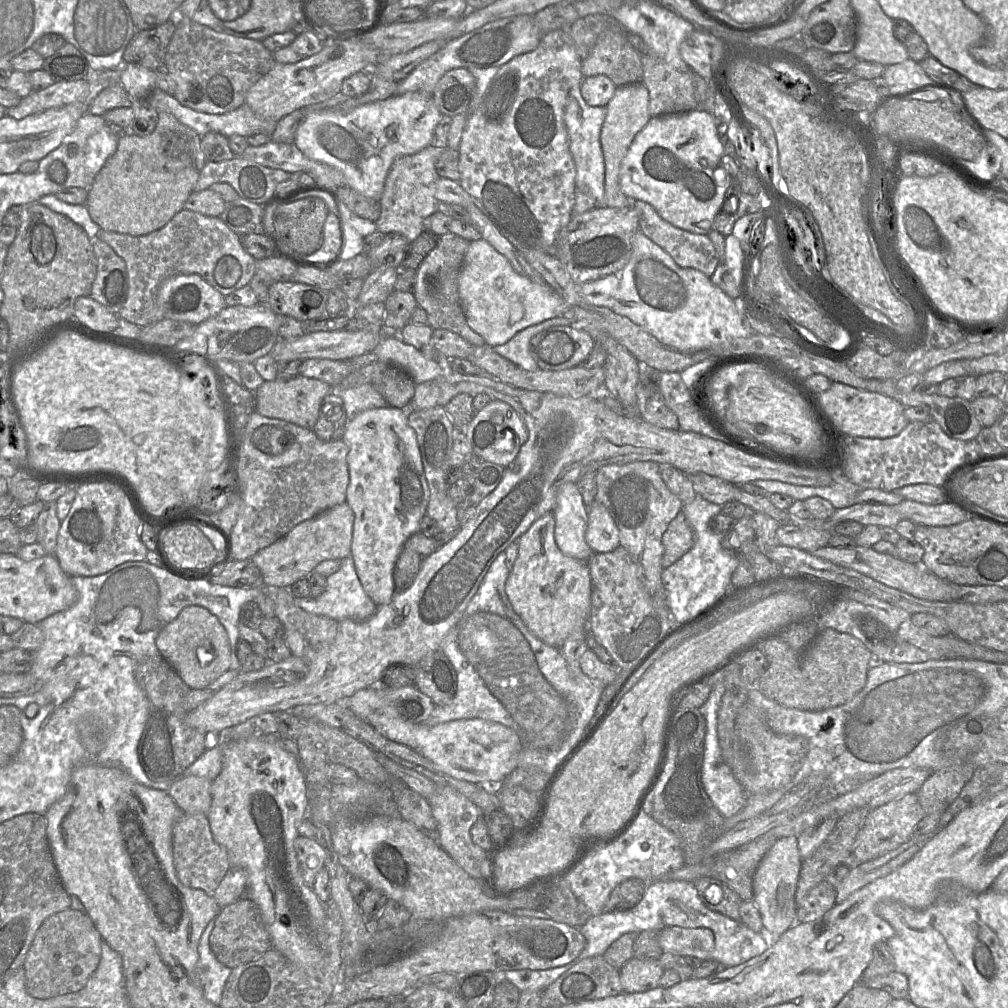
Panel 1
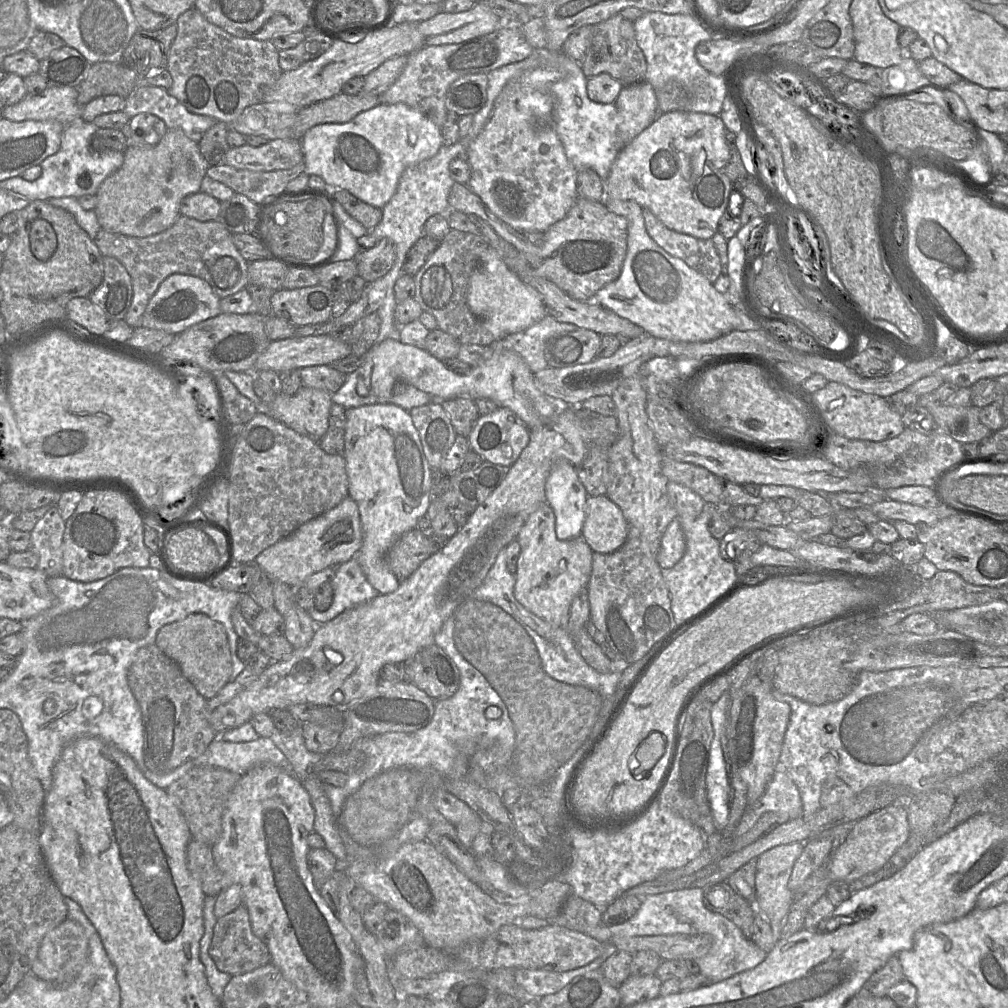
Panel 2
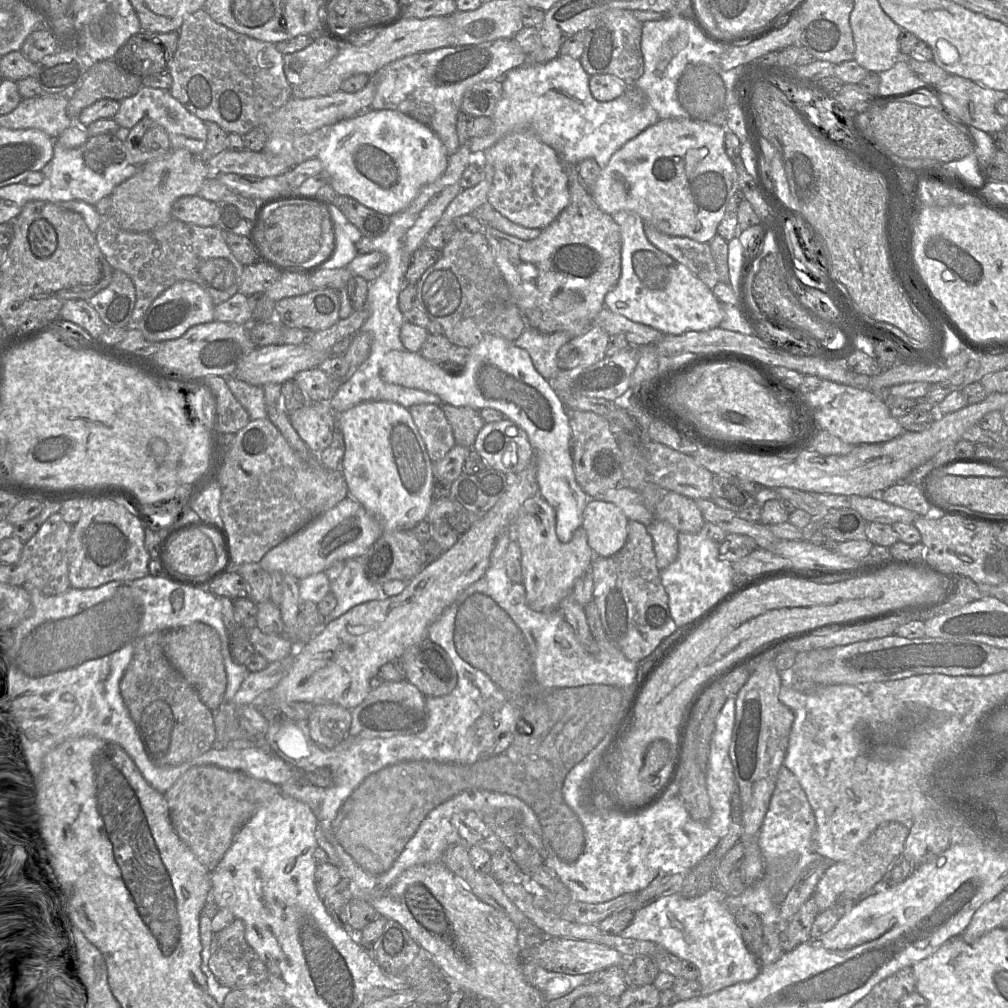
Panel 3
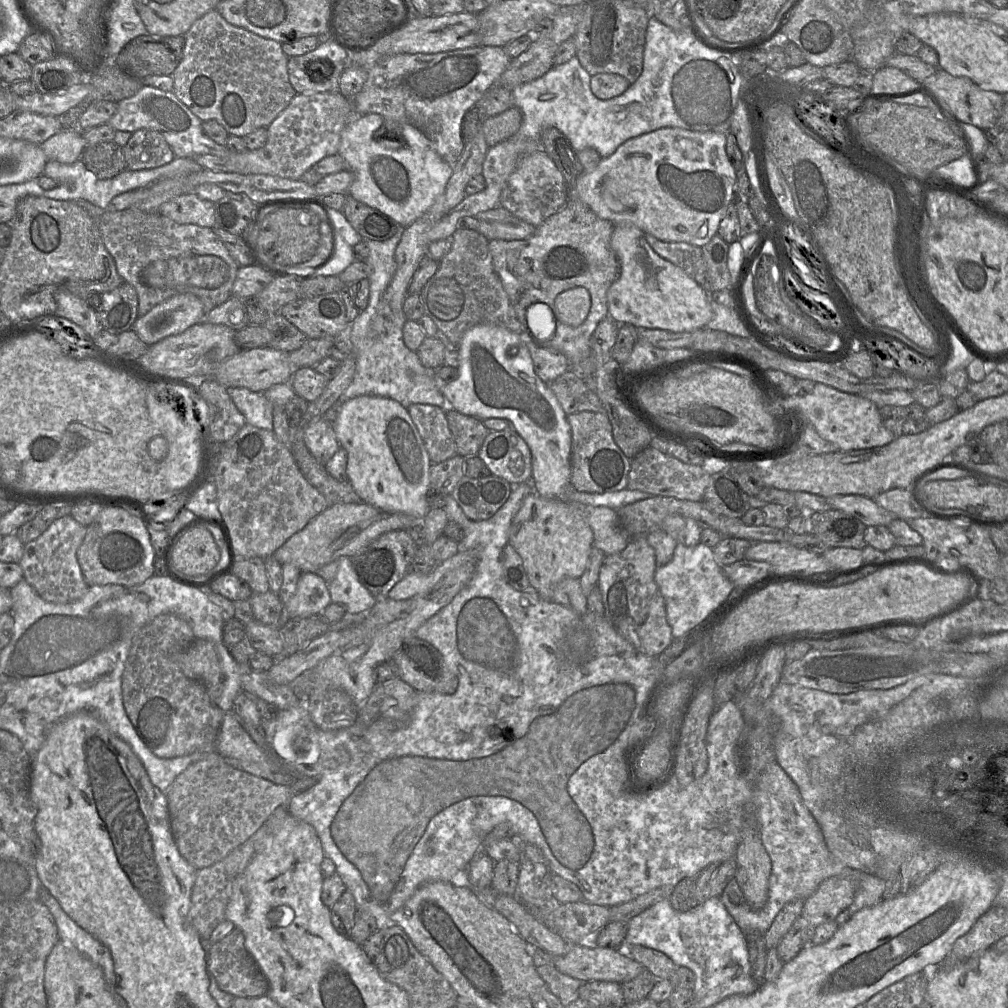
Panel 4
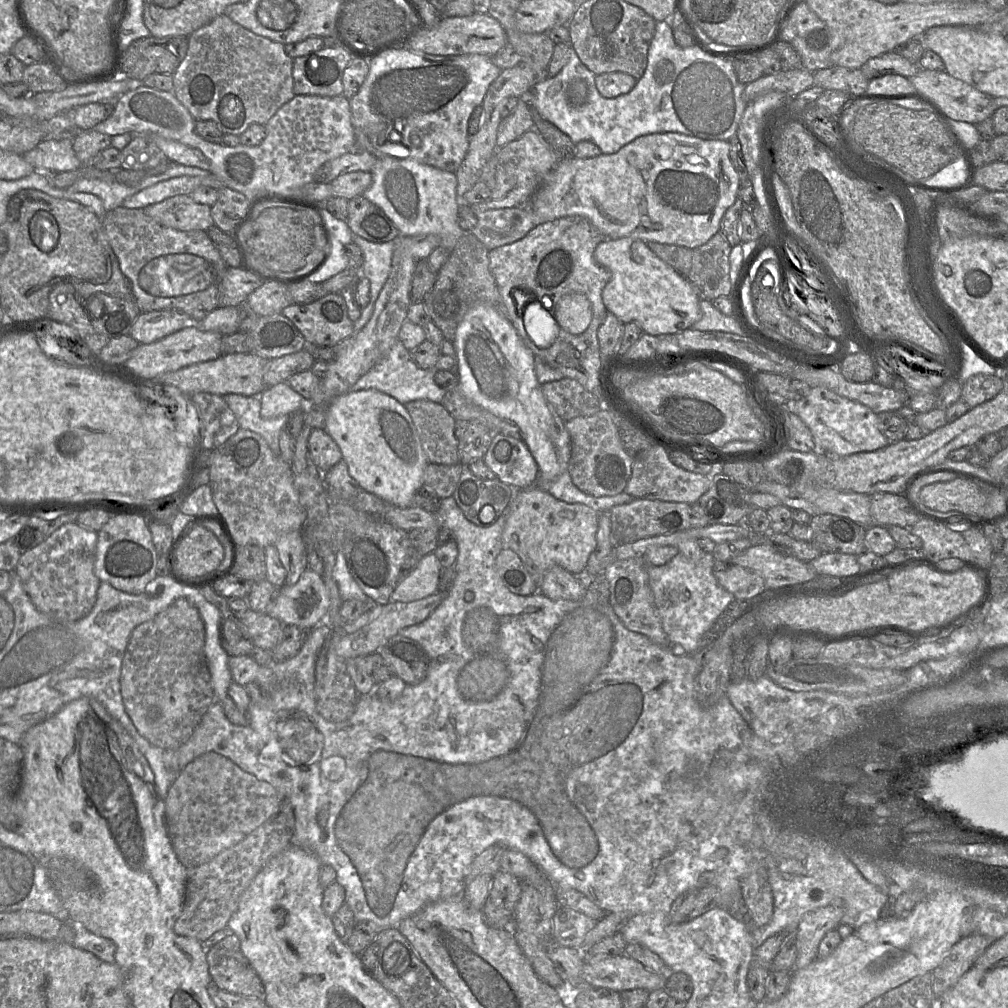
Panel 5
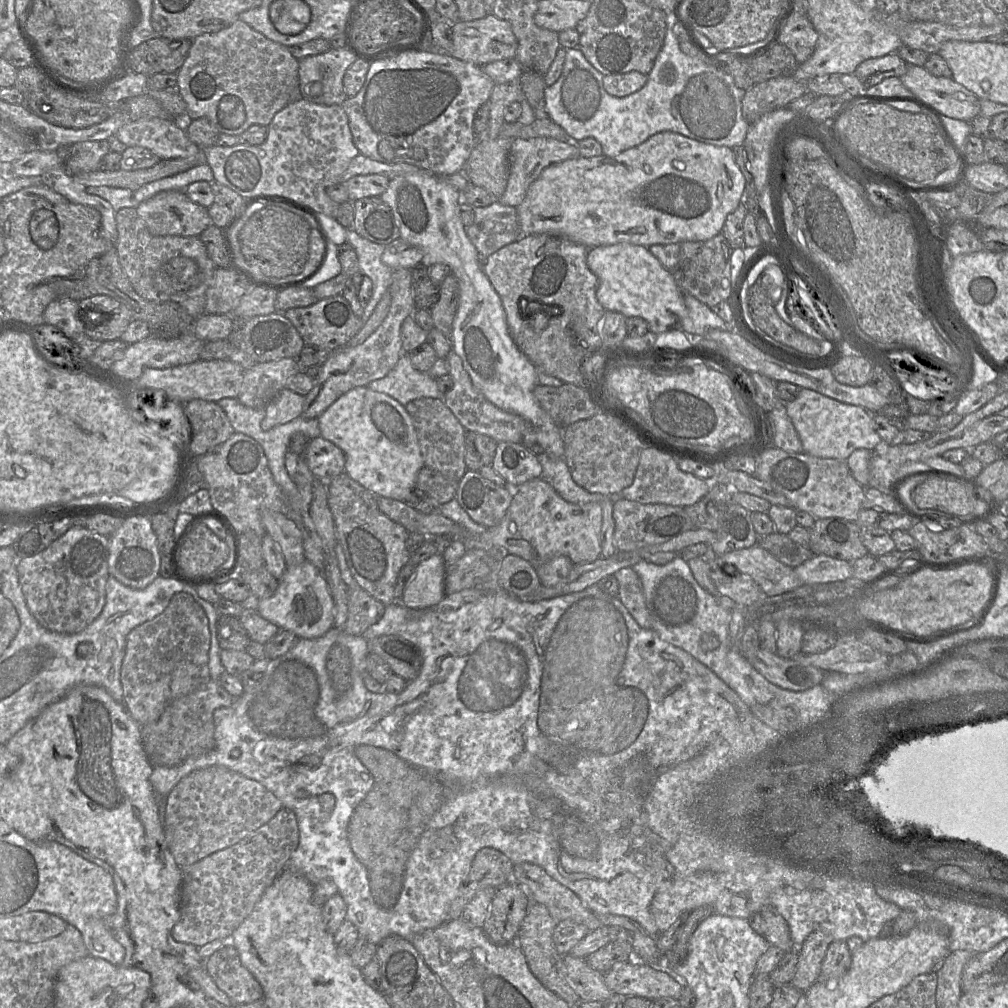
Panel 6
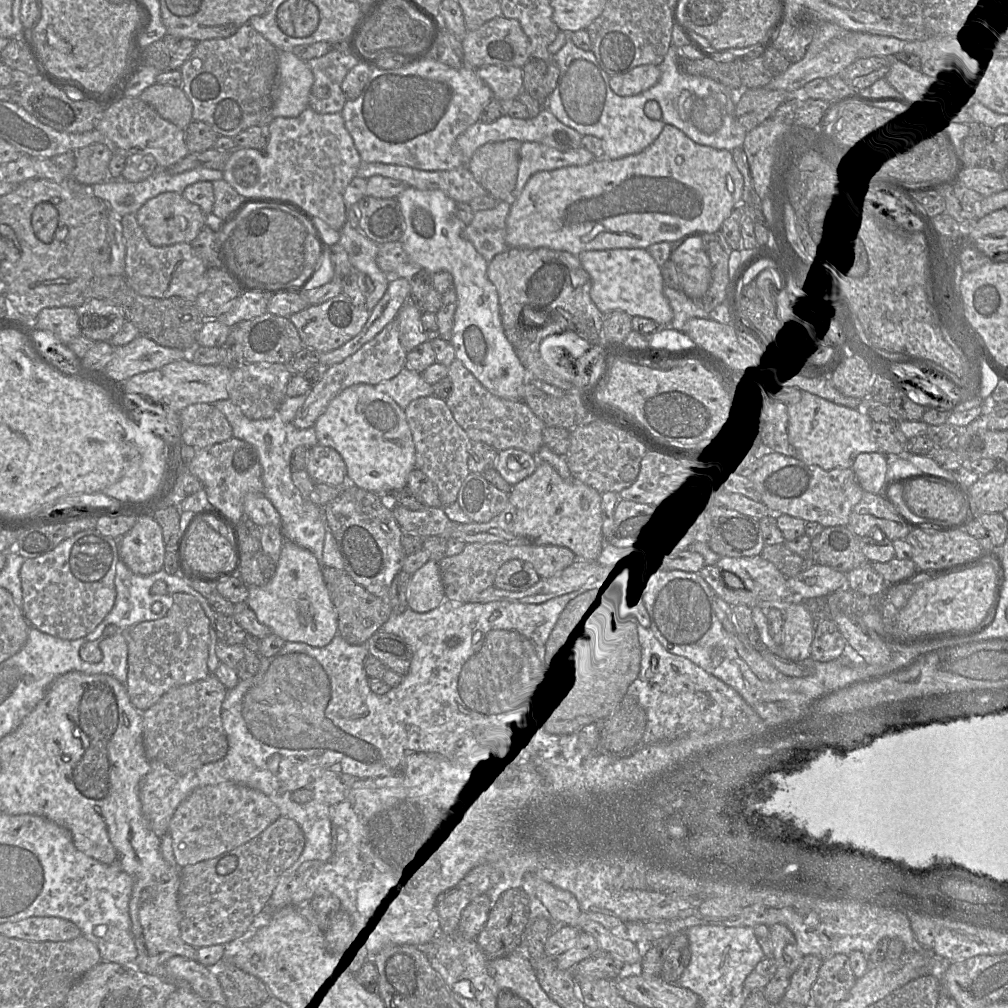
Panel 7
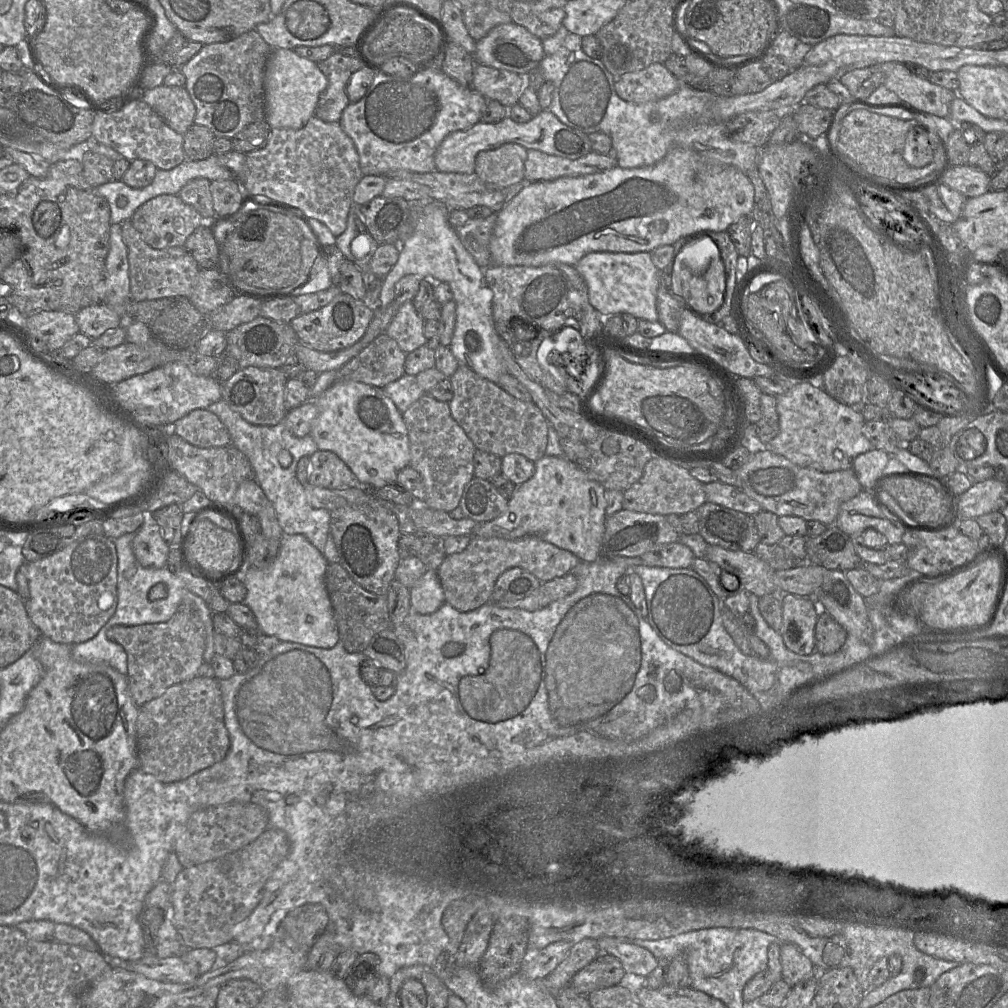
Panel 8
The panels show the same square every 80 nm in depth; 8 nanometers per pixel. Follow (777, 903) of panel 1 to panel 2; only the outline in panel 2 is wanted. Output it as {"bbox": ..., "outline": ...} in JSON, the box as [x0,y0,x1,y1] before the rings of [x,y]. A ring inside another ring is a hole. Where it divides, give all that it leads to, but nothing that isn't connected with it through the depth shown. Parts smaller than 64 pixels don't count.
{"bbox":[754,842,804,937],"outline":[[[804,842],[779,845],[765,851],[757,859],[754,905],[756,910],[765,916],[773,931],[776,932],[777,937],[779,928],[784,923],[794,899],[794,895],[788,887],[788,882],[794,864],[803,851],[803,847]]]}

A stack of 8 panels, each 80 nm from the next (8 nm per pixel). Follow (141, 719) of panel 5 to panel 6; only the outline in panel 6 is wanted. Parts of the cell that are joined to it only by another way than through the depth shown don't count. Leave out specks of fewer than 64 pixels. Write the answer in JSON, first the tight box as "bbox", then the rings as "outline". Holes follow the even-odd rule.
{"bbox":[120,592,211,725],"outline":[[[185,592],[176,593],[161,614],[127,635],[120,674],[122,703],[139,725],[156,721],[172,700],[204,687],[211,680],[209,649],[208,618]]]}

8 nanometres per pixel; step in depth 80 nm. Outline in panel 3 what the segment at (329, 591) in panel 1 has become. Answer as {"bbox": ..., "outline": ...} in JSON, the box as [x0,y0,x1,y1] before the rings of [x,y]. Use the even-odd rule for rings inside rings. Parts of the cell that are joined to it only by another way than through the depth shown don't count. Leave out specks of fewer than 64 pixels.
{"bbox":[325,558,386,623],"outline":[[[361,558],[345,561],[341,574],[330,584],[330,592],[337,599],[337,605],[325,617],[326,623],[340,617],[356,605],[386,597],[381,587],[368,579]]]}

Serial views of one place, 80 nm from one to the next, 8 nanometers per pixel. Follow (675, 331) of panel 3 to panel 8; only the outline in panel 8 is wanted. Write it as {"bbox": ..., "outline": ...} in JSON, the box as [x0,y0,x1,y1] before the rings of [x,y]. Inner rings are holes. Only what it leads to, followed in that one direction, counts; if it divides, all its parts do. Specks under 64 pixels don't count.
{"bbox":[575,252,660,321],"outline":[[[590,252],[575,266],[588,288],[590,304],[602,314],[629,313],[638,320],[658,321],[656,308],[660,270],[654,265],[649,252]]]}

